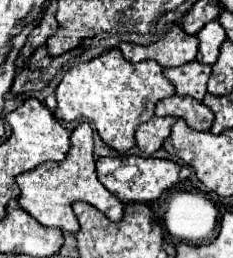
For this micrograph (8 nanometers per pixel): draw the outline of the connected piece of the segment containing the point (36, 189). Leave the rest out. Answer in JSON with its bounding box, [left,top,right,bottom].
[16,123,124,233]

